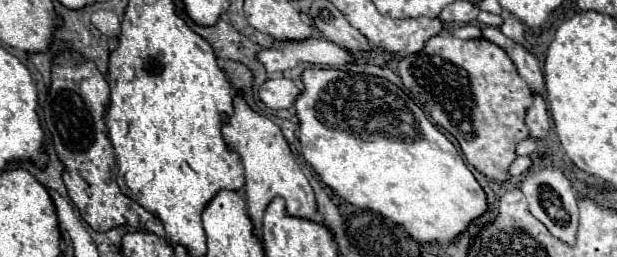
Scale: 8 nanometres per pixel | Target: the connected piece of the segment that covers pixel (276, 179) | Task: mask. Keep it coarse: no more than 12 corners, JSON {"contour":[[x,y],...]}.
{"contour":[[241,97],[223,139],[245,169],[253,233],[275,197],[315,221],[315,193],[271,119]]}

